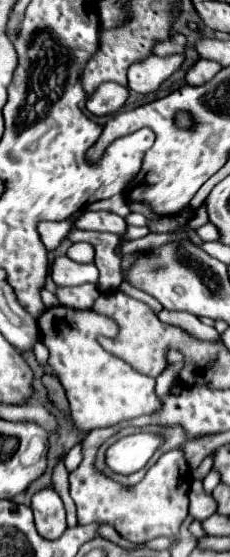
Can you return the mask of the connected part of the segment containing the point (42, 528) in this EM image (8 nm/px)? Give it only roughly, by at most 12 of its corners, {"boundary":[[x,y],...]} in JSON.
{"boundary":[[51,485],[31,497],[41,537],[67,529],[63,501]]}

